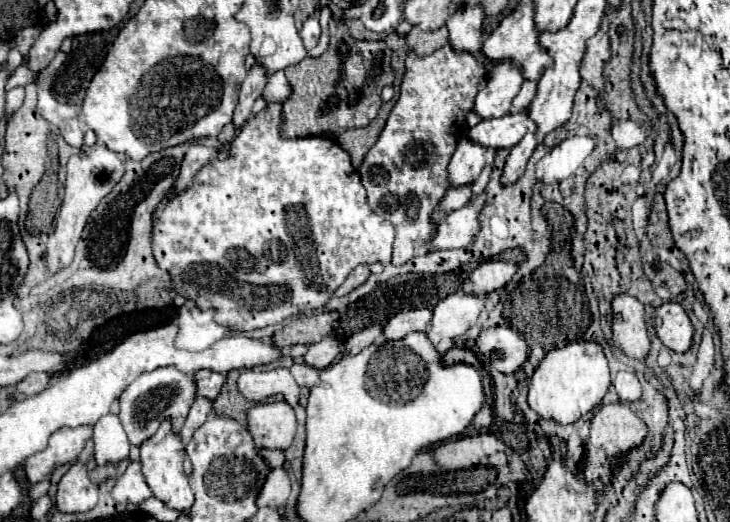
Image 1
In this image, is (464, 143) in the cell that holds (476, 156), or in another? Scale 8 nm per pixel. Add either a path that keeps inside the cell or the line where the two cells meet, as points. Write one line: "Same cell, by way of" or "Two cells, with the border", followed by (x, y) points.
Same cell, by way of (469, 151)

